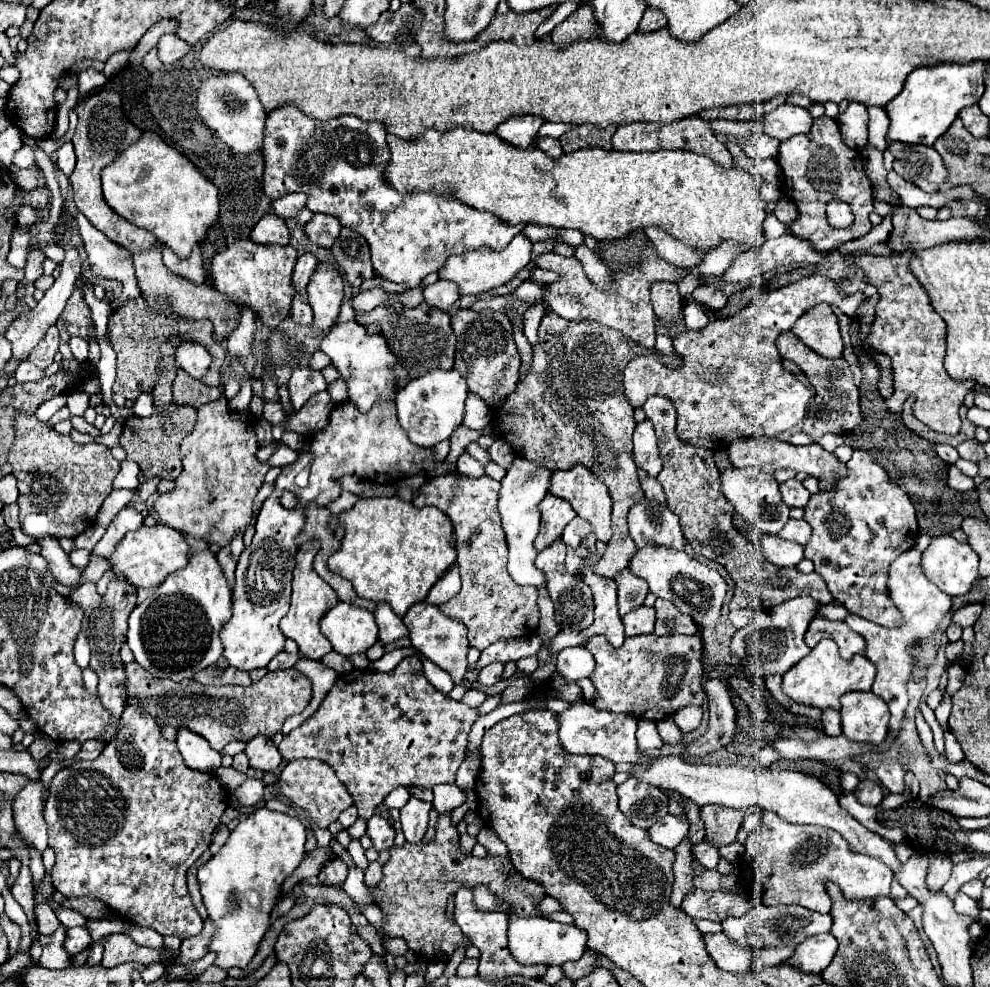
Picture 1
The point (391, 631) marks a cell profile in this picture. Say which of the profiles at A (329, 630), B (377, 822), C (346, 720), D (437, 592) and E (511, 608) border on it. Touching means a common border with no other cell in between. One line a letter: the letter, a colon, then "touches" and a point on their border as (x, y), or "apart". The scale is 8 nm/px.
A: touches (376, 624)
B: apart
C: apart
D: apart
E: apart

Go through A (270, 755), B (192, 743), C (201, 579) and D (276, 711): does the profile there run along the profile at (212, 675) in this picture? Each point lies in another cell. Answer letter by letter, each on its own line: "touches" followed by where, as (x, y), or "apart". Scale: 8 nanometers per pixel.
A: apart
B: apart
C: touches (205, 667)
D: touches (221, 685)

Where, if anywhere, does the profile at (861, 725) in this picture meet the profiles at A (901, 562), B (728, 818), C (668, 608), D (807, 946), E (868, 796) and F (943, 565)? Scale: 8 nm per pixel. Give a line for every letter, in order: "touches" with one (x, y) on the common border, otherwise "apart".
A: touches (886, 706)
B: apart
C: apart
D: apart
E: apart
F: apart

